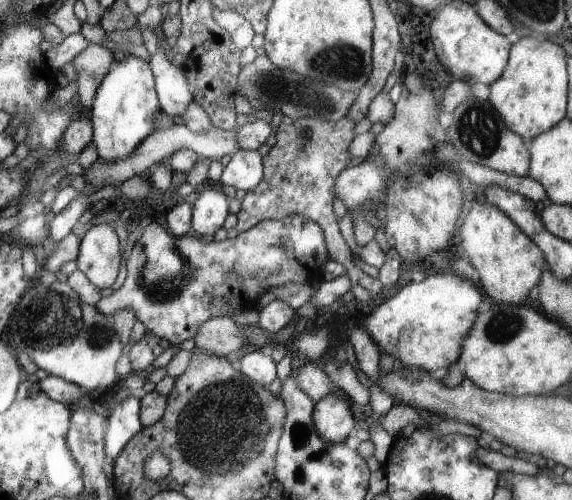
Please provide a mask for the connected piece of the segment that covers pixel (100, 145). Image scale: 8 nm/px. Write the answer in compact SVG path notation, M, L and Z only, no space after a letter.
M134 55L115 64L100 82L91 106L90 117L94 125L92 144L99 158L110 164L126 160L131 152L156 130L155 117L160 110L151 64Z

